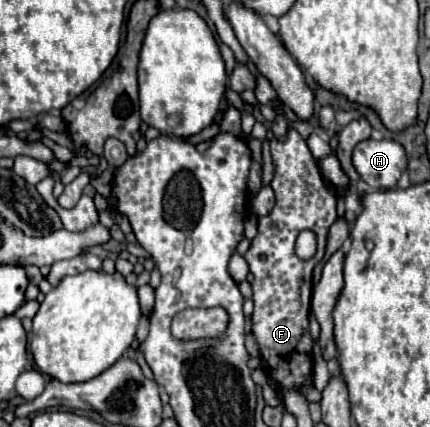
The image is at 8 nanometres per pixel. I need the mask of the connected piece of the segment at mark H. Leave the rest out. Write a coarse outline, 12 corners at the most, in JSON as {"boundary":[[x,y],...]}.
{"boundary":[[392,139],[356,145],[352,163],[372,189],[392,189],[406,171]]}

